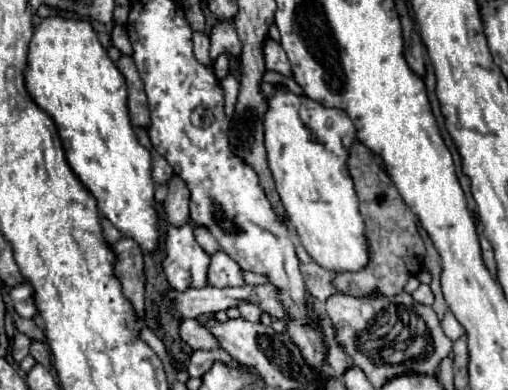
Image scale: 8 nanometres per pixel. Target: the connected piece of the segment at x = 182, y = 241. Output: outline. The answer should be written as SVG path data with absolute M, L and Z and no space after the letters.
M184 223L180 227L170 227L168 229L168 239L166 239L166 259L164 259L164 273L168 277L170 289L174 291L186 291L188 287L200 289L208 285L206 273L208 273L208 263L210 255L198 245L194 237L194 223Z

